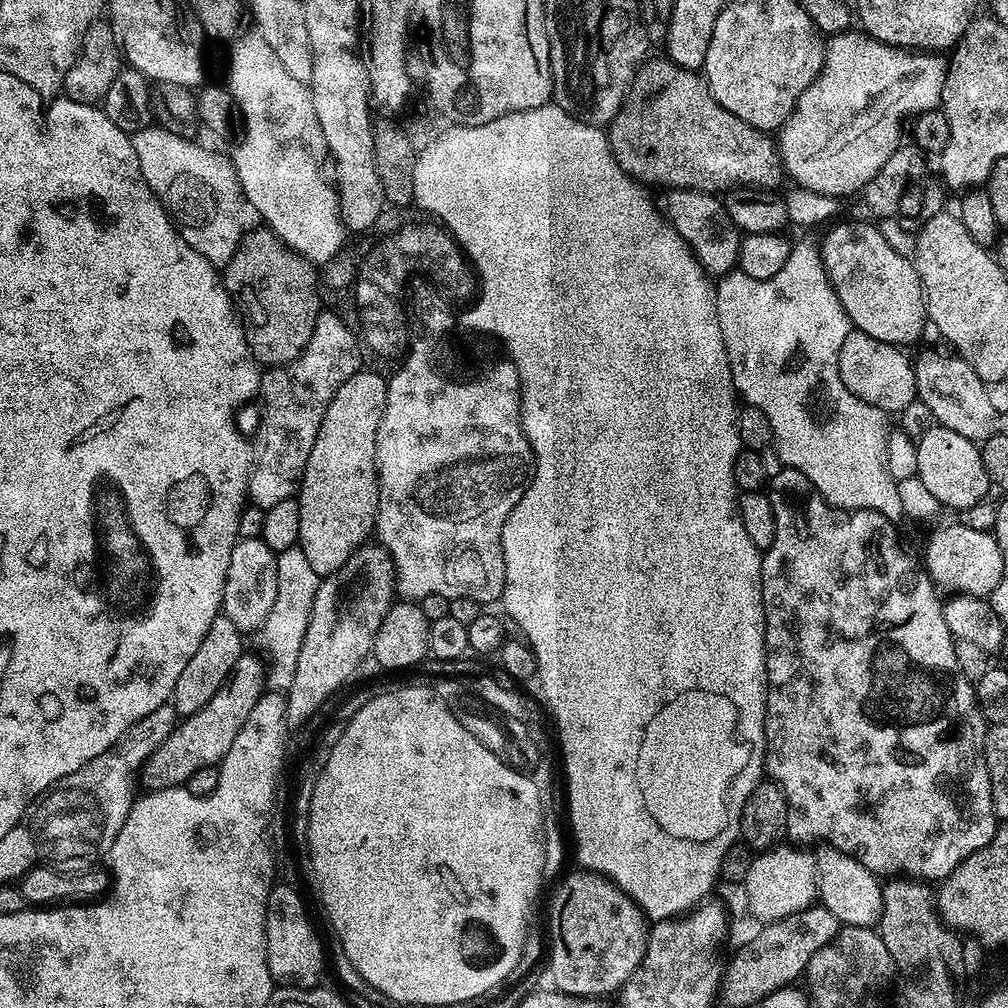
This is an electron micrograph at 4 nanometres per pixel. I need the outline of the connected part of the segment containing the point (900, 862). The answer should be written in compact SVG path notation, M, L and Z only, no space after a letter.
M781 467L780 472L773 471L766 484L766 491L770 498L770 506L774 506L774 542L763 553L762 570L760 581L762 582L762 602L764 603L764 650L768 657L768 693L766 694L766 710L764 711L764 767L771 783L776 784L784 795L784 801L788 804L788 834L787 839L800 846L810 844L824 845L829 848L837 848L846 854L850 854L866 870L873 872L878 878L915 878L920 882L939 882L945 880L974 850L982 850L990 838L994 838L998 827L998 817L992 801L992 787L990 786L990 774L986 770L986 758L984 757L984 738L986 735L986 721L976 704L976 690L973 681L958 670L958 658L954 658L954 646L956 640L950 634L944 617L944 604L939 600L938 589L929 578L927 571L919 563L912 561L912 556L900 545L900 536L897 525L891 524L882 514L857 508L835 508L822 493L820 493L802 474L793 468Z

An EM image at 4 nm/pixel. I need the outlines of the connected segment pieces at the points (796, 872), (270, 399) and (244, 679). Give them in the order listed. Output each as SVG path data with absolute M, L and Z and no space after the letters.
M779 844L752 859L742 885L748 908L760 924L772 923L811 907L818 898L816 857L807 849Z
M321 310L316 314L314 330L300 356L289 364L263 369L258 393L259 399L264 399L264 413L260 416L260 449L255 449L252 471L248 473L247 499L251 504L267 510L299 493L326 406L330 406L330 398L334 398L338 386L361 368L362 353L355 331L335 312Z
M251 654L238 658L236 669L230 673L228 680L193 716L185 716L161 744L150 754L142 769L142 784L145 789L161 792L163 788L187 785L194 770L211 768L219 765L225 754L234 746L234 738L246 726L250 710L258 706L258 698L266 691L266 664Z

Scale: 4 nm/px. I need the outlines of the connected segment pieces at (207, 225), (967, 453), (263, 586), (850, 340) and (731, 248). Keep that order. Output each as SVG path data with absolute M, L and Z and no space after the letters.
M144 126L131 133L142 178L180 229L180 237L198 250L206 262L217 266L228 264L242 235L242 193L235 166L227 155L211 152L195 139L179 137L161 126L152 127Z
M931 426L915 441L917 450L916 475L922 480L938 502L945 508L959 510L974 506L989 495L990 485L986 466L980 457L977 441L962 438L954 430Z
M237 539L234 550L230 554L230 566L226 570L224 583L224 603L222 615L230 618L234 626L242 634L249 634L263 629L266 618L270 614L270 606L274 606L274 597L278 594L278 562L277 553L266 546L262 539Z
M849 329L839 350L838 370L843 385L860 401L895 414L917 399L915 365L897 345L879 342L860 329Z
M672 190L667 193L668 201L662 204L662 212L678 230L678 234L690 246L690 250L709 277L719 278L737 267L740 259L742 233L736 223L728 217L723 199L711 192Z

